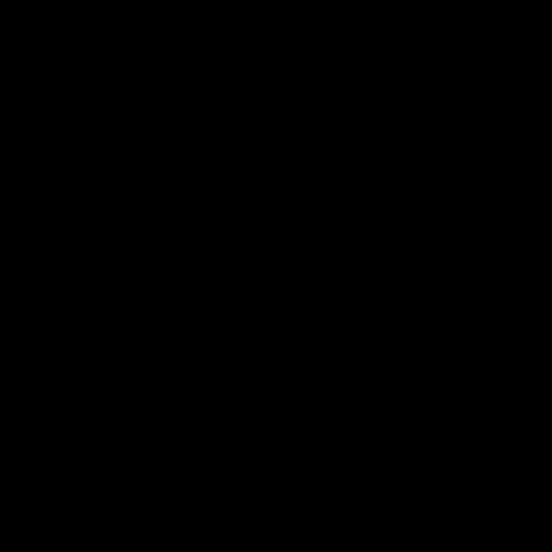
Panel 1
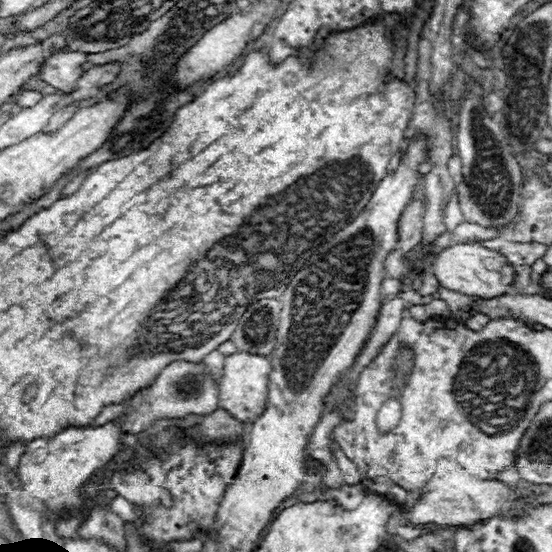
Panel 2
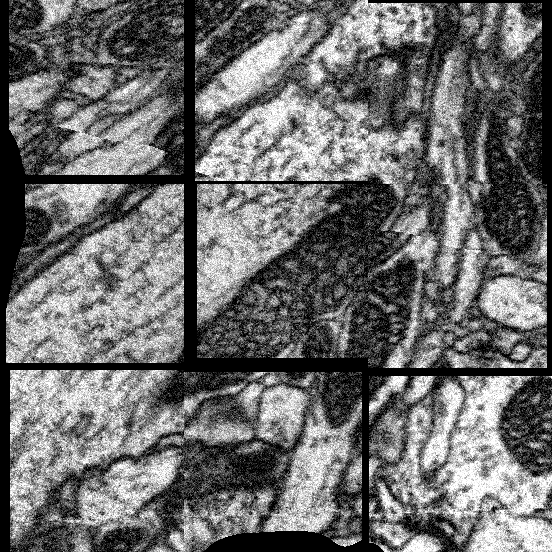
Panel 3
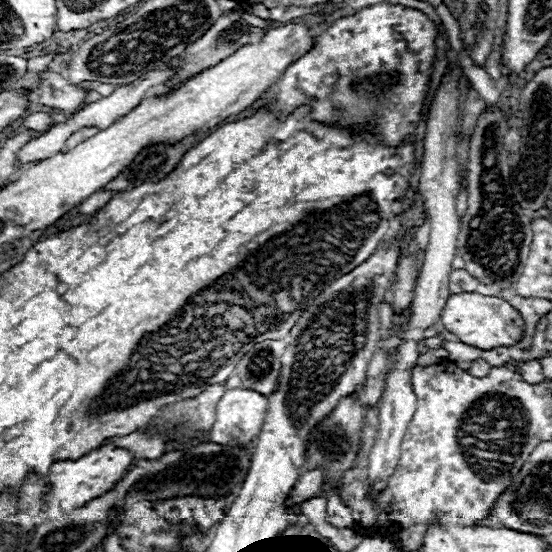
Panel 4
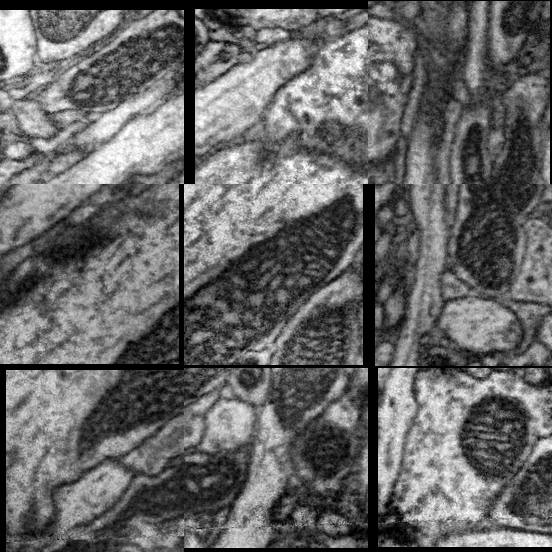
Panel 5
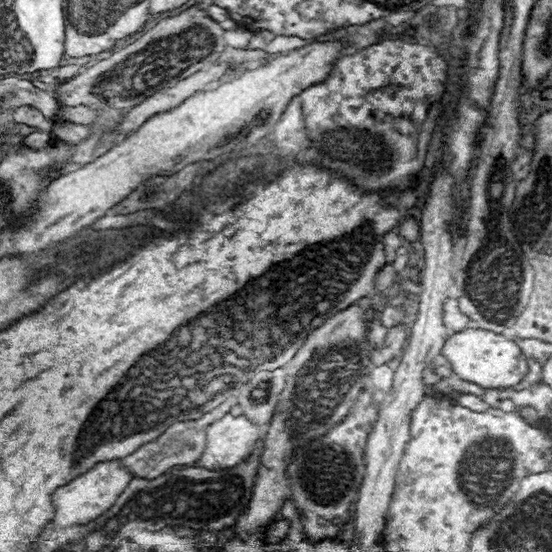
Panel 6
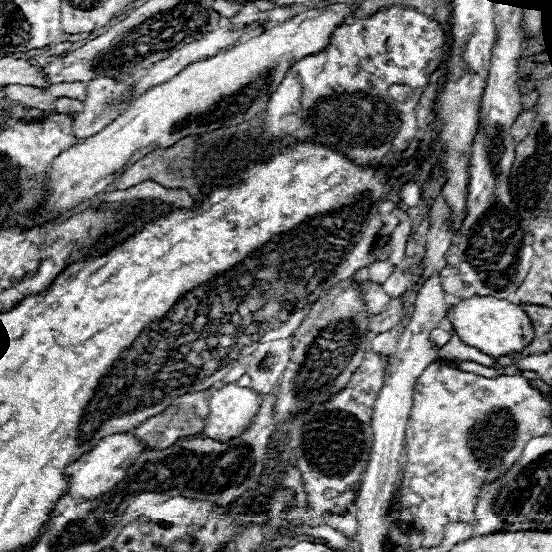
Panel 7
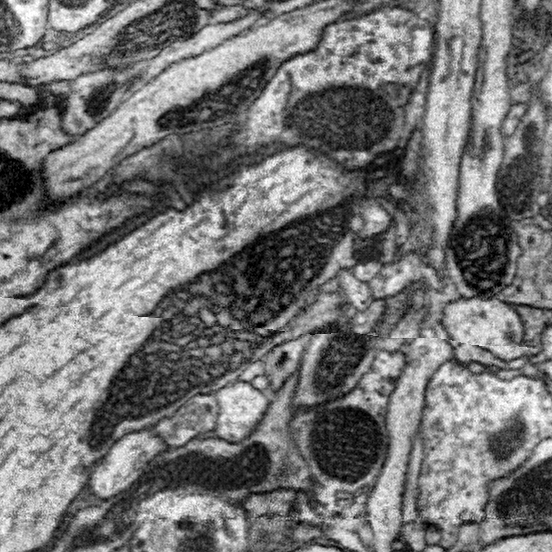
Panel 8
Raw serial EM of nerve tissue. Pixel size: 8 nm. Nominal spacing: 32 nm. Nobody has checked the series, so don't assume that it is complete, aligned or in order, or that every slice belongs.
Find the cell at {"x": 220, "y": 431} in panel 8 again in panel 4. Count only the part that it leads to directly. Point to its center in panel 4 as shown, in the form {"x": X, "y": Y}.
{"x": 240, "y": 414}

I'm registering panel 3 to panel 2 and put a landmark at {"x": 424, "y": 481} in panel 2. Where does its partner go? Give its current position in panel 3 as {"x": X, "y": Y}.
{"x": 469, "y": 519}

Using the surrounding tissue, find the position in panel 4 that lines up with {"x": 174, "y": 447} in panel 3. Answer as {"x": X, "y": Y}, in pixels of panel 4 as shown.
{"x": 115, "y": 449}

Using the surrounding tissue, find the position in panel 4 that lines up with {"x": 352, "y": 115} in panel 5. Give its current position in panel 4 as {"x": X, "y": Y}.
{"x": 360, "y": 96}

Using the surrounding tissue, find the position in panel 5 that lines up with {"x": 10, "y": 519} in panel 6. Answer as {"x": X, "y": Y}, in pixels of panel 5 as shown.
{"x": 18, "y": 521}

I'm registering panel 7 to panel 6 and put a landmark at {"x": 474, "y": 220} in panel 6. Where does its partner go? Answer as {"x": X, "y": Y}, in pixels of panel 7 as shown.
{"x": 473, "y": 185}

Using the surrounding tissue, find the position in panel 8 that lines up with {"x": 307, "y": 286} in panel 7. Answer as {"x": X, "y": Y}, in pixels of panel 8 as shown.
{"x": 294, "y": 285}

